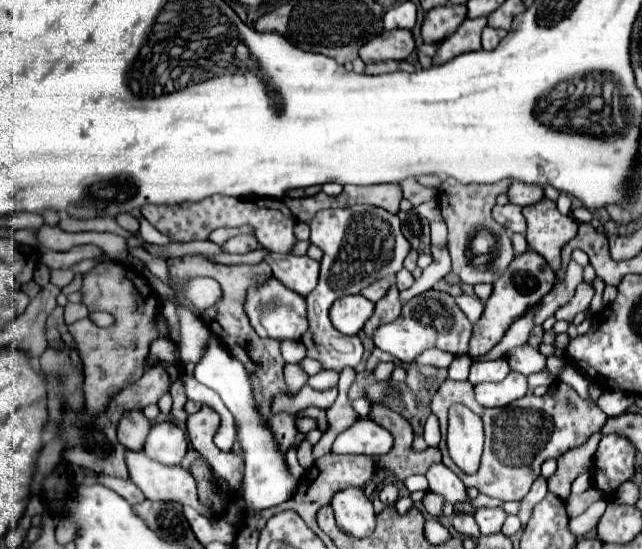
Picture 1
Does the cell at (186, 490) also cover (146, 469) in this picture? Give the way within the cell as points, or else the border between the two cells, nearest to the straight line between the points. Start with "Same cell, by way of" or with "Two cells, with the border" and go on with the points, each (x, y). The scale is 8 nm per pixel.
Same cell, by way of (165, 482)

